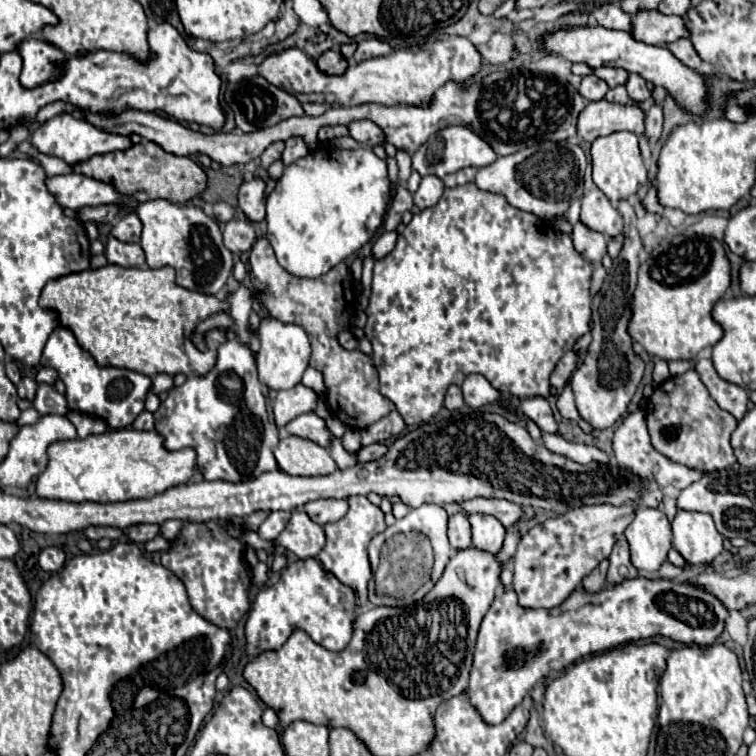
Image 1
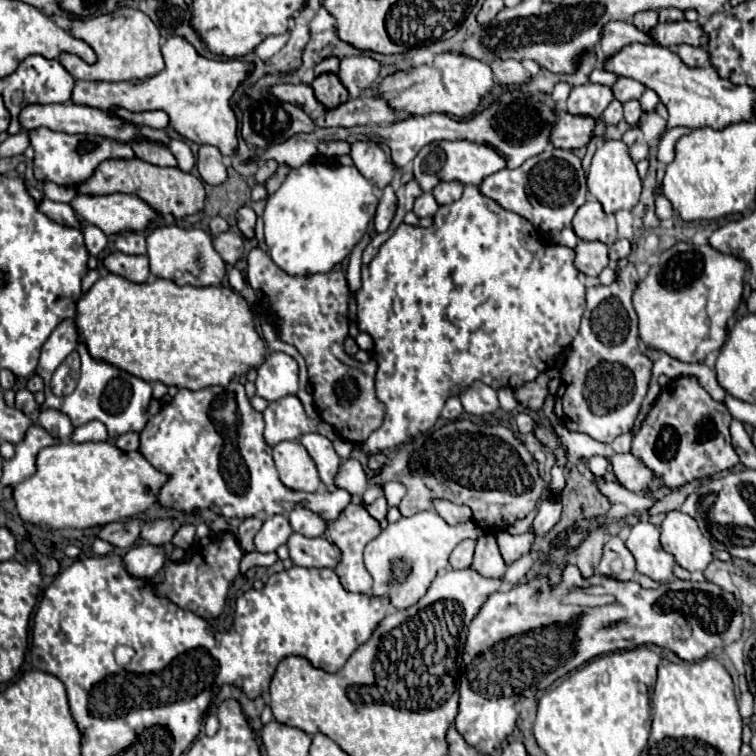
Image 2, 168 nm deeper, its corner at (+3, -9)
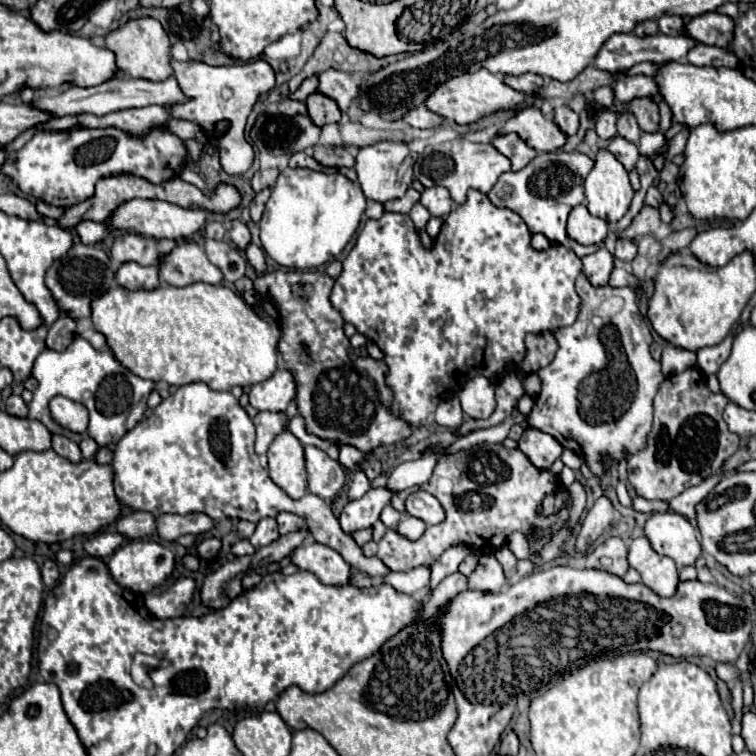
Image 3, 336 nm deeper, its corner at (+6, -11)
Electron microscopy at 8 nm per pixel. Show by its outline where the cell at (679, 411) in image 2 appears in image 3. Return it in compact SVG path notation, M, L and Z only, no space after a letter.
M691 366L681 374L667 376L663 384L657 390L655 396L655 420L653 428L647 438L647 448L633 454L627 460L627 472L629 472L629 484L635 488L637 496L643 496L647 500L671 500L679 496L683 490L701 484L711 474L719 472L723 462L733 456L739 448L739 436L731 434L725 420L723 420L723 408L729 402L729 398L723 392L711 392L707 386L705 374L701 374L699 368Z

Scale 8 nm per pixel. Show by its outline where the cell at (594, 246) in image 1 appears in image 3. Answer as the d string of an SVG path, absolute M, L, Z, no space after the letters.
M601 248L595 254L581 258L581 262L583 262L583 272L593 286L605 286L609 282L613 270L613 254L607 248Z

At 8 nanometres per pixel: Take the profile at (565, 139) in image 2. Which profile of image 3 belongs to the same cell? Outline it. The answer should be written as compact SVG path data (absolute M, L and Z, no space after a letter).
M533 106L517 112L497 134L503 136L509 132L519 134L525 140L525 144L529 144L537 152L555 152L567 140L567 136L557 128L557 124L553 120L547 120Z

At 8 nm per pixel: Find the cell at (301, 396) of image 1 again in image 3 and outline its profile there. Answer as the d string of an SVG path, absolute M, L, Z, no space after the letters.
M259 412L253 418L255 430L257 430L257 440L255 440L255 452L261 456L267 452L269 444L273 442L273 438L283 432L283 424L285 424L285 414L283 412Z

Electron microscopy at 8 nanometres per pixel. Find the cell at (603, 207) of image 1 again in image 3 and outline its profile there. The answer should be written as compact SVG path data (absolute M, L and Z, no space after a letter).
M579 204L573 208L567 220L567 236L579 244L597 244L607 236L607 222L589 214L587 206Z

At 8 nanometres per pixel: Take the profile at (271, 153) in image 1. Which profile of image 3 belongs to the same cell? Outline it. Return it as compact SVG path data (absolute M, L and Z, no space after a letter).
M269 168L269 170L259 170L259 172L255 172L255 176L253 176L253 180L251 180L253 190L255 190L255 192L261 192L263 188L273 188L273 184L275 184L275 180L277 180L277 174L279 174L277 168Z

